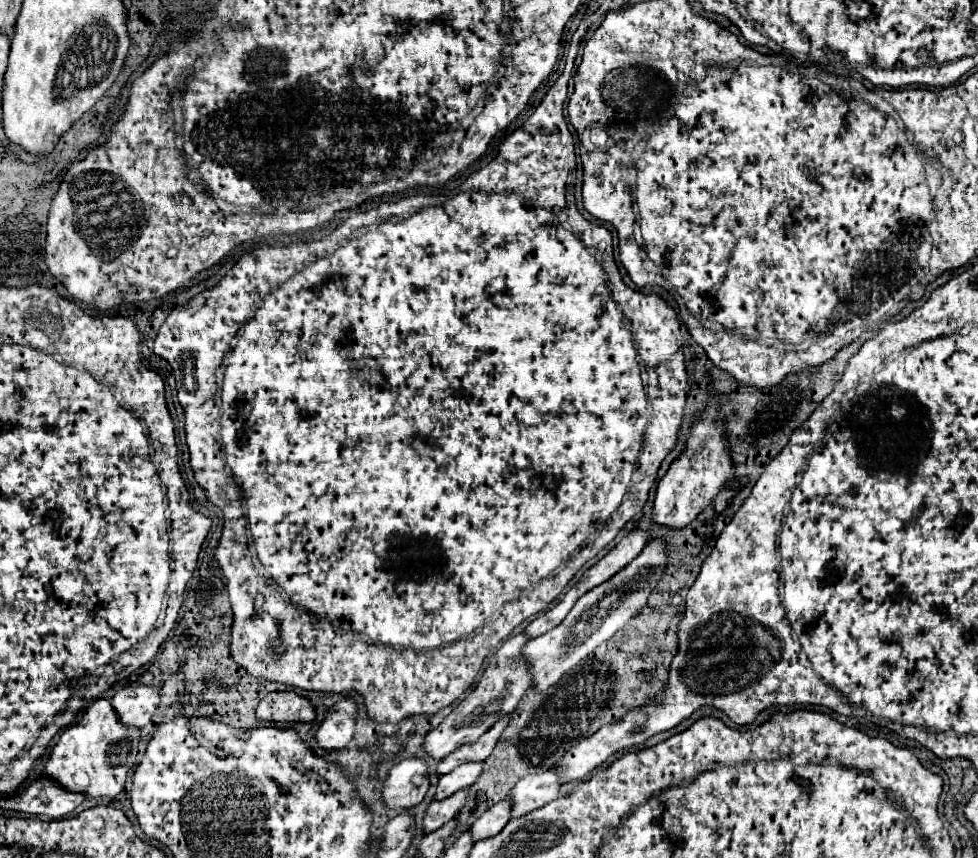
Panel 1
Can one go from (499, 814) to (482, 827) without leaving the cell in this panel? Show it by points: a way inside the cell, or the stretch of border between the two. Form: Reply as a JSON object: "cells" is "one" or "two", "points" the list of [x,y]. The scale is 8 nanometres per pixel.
{"cells":"one","points":[[488,817]]}

